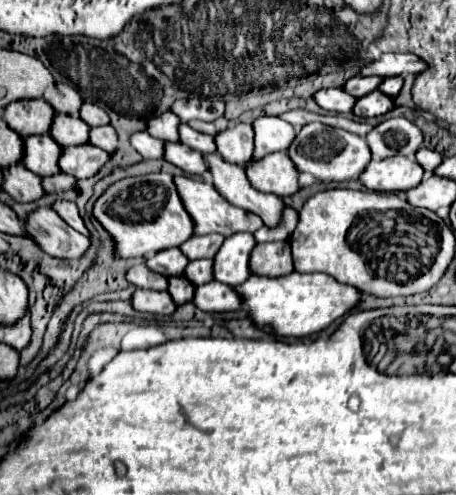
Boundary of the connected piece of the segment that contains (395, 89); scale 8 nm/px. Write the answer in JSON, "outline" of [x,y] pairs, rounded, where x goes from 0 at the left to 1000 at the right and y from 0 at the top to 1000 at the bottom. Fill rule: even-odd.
{"outline":[[[877,154],[873,158],[842,158],[838,170],[829,174],[829,182],[842,186],[846,194],[855,194],[855,198],[868,194],[877,186],[877,178],[882,178],[882,158]]]}

